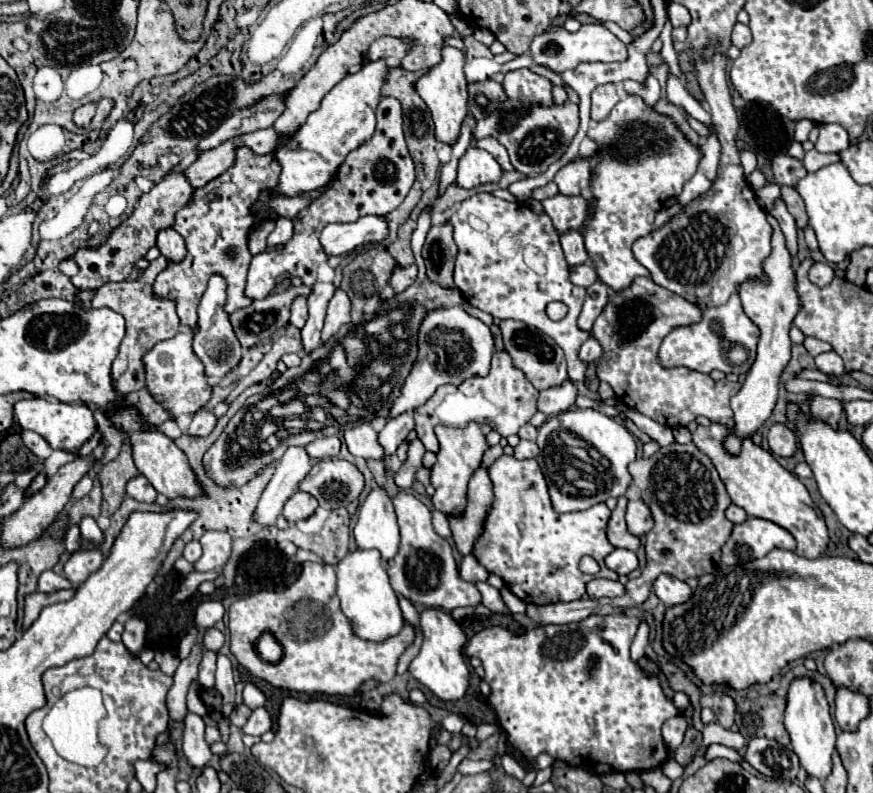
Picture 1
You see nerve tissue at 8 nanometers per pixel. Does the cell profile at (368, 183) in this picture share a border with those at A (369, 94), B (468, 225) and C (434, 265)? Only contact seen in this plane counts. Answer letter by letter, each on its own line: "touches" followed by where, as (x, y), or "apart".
A: touches (359, 146)
B: apart
C: apart

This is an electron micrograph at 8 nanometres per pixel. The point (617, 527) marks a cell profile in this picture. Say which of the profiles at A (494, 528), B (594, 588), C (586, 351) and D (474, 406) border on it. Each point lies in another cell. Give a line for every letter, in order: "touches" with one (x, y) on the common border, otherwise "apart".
A: touches (606, 531)
B: apart
C: apart
D: apart

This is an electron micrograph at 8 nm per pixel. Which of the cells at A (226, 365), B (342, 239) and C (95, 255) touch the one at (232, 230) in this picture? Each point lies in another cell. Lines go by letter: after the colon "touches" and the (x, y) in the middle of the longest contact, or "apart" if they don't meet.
A: touches (204, 291)
B: apart
C: touches (182, 207)

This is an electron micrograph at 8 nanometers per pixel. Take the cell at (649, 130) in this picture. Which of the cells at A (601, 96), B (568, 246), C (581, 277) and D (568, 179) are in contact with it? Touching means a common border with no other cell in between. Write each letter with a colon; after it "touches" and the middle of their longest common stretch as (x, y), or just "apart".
A: touches (609, 112)
B: touches (583, 246)
C: touches (595, 269)
D: touches (591, 177)

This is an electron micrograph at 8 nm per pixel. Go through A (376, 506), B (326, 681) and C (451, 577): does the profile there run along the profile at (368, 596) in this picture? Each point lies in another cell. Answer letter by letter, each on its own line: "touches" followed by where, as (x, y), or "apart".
A: touches (376, 550)
B: touches (348, 621)
C: touches (389, 581)

